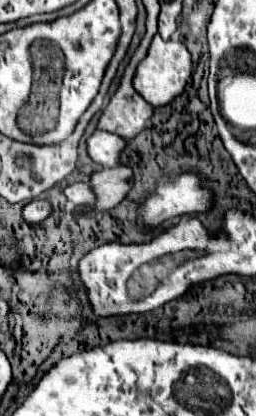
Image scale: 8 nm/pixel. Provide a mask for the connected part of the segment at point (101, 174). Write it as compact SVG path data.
M131 165L101 169L91 175L89 183L97 195L97 201L93 205L87 205L87 209L93 209L93 211L113 209L127 197L133 185L133 169Z

